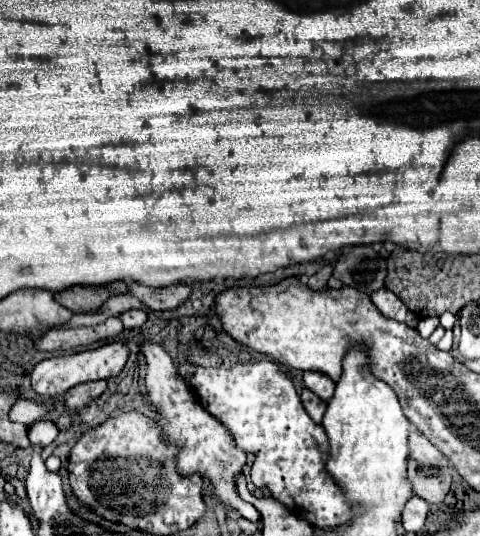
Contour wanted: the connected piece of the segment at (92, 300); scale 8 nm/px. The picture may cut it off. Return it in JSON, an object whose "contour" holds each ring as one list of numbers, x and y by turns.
{"contour":[[113,282,107,286,73,286,57,292,55,300,71,312,93,312,97,310,97,306,101,306,101,302,105,302,105,298,125,292,127,292,125,282]]}

